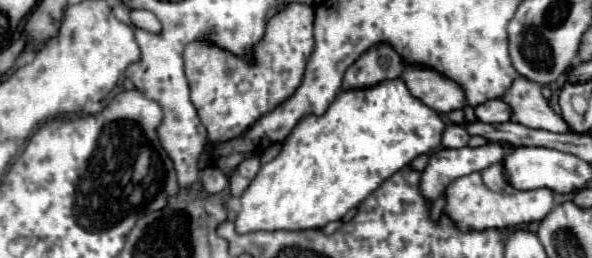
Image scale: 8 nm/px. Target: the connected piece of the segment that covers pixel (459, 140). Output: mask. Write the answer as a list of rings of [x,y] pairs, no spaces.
[[[450,124],[446,126],[444,134],[442,134],[442,146],[444,148],[462,148],[468,144],[468,132],[464,130],[464,126],[458,124]]]

